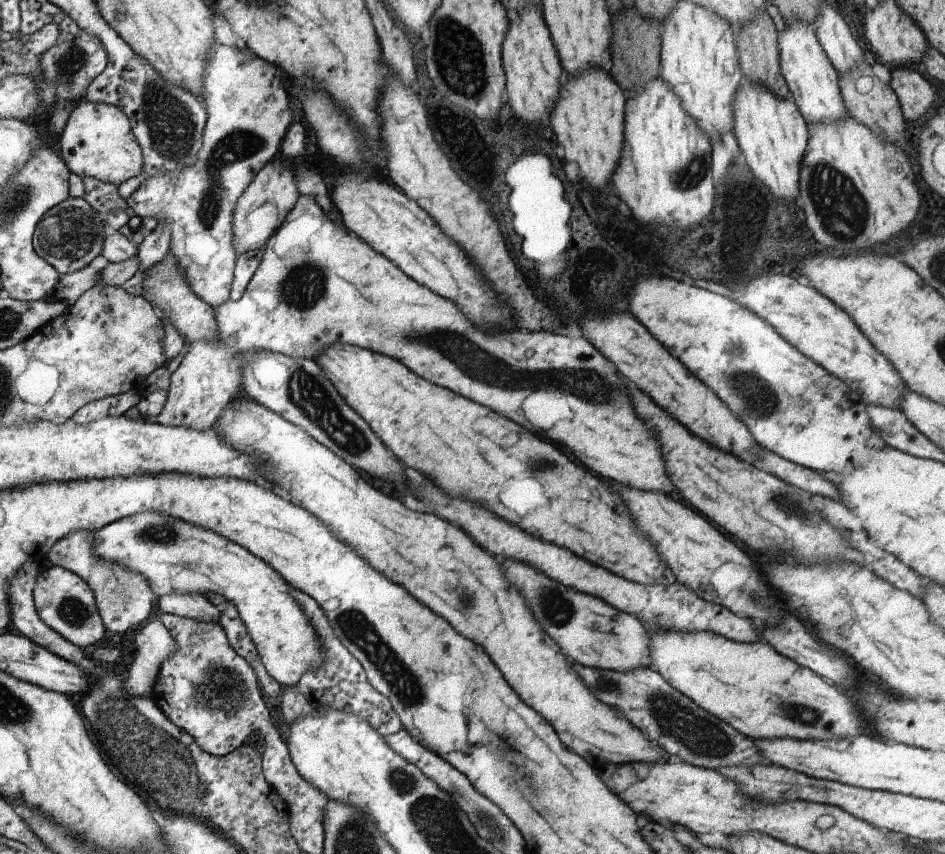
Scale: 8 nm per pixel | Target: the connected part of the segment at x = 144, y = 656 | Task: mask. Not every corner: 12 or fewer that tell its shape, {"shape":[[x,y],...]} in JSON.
{"shape":[[157,617],[136,635],[137,654],[125,689],[153,690],[176,641]]}

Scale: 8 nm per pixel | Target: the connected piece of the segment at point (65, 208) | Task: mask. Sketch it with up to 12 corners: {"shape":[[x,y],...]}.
{"shape":[[68,197],[35,226],[36,254],[65,275],[100,255],[104,222]]}

